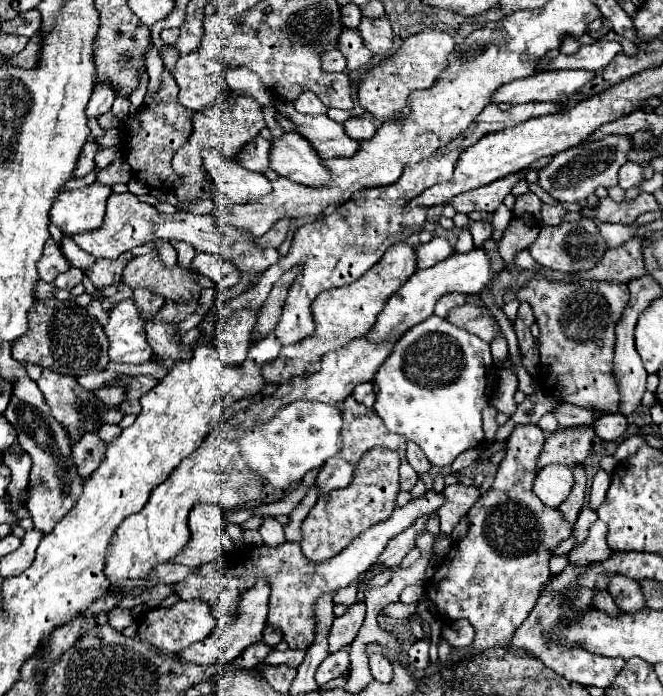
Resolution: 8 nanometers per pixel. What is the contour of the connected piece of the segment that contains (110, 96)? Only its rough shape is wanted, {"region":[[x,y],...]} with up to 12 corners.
{"region":[[96,85],[86,107],[88,117],[98,117],[112,107],[114,89]]}

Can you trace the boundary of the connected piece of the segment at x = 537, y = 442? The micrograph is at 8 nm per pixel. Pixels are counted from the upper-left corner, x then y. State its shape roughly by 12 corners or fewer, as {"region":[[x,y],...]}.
{"region":[[514,427],[492,487],[426,591],[468,651],[510,645],[572,535],[532,493],[544,447]]}

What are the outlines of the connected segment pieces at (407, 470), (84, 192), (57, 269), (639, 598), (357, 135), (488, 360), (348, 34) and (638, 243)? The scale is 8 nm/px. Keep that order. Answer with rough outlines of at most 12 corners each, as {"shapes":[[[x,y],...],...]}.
{"shapes":[[[404,457],[400,463],[400,489],[410,491],[418,475]],[[112,189],[62,191],[50,221],[70,235],[102,225]],[[46,241],[38,275],[52,283],[70,267],[60,245]],[[612,577],[608,593],[620,611],[646,607],[640,585]],[[360,117],[344,121],[346,135],[356,141],[370,139],[376,125]],[[430,315],[374,411],[446,467],[484,443],[490,345]],[[342,29],[336,45],[348,69],[366,71],[372,53],[356,29]],[[642,239],[608,249],[576,279],[630,283],[646,275]]]}

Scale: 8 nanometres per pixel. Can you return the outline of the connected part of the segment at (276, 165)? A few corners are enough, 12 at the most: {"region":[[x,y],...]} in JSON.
{"region":[[294,131],[272,137],[270,169],[300,185],[330,181]]}

